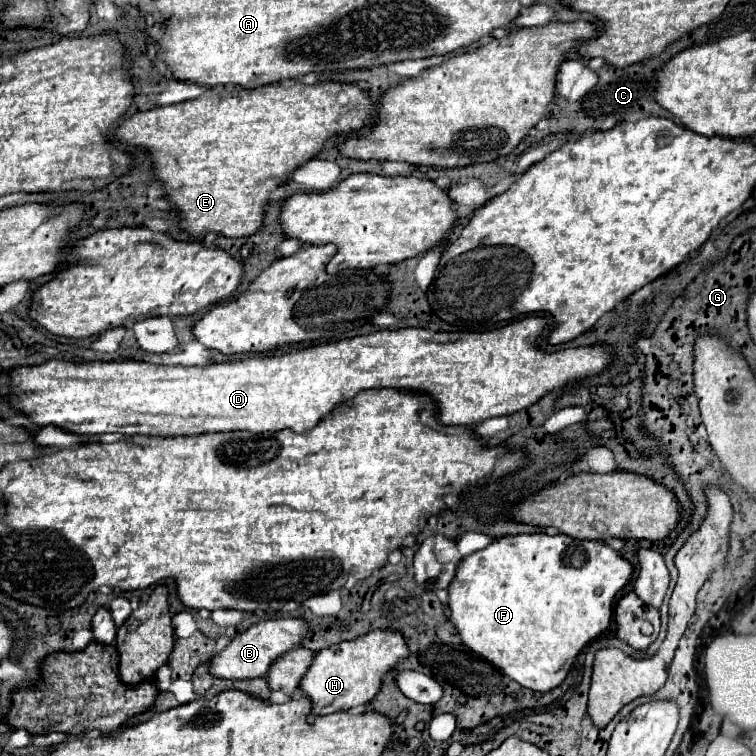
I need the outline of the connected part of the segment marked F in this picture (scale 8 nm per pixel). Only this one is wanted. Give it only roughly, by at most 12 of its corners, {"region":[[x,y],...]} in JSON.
{"region":[[506,535],[460,561],[448,619],[546,693],[608,629],[632,565]]}

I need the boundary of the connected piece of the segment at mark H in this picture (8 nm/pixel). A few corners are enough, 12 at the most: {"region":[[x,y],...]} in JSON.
{"region":[[396,631],[318,651],[298,685],[308,721],[372,701],[406,655]]}

